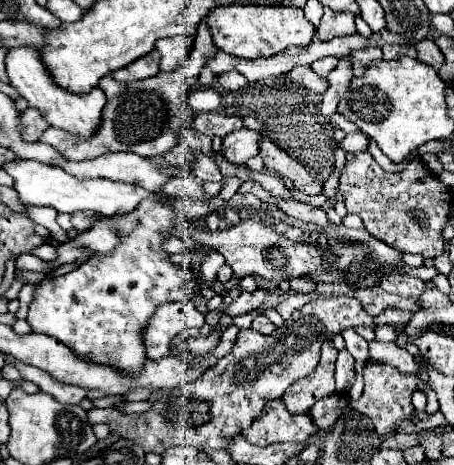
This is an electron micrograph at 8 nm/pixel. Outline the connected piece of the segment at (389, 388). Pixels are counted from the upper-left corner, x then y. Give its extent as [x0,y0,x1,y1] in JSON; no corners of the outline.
[352,363,416,437]

